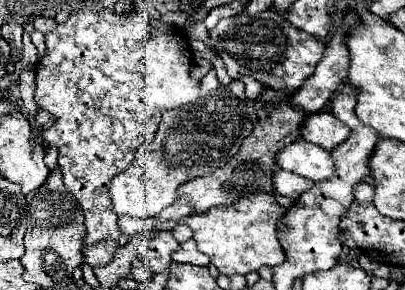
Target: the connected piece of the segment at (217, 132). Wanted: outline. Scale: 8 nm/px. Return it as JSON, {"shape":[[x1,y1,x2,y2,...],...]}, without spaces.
{"shape":[[211,67,201,79,201,97,193,105,165,113,155,139,139,147,135,163,111,181,113,211,119,217,155,217,175,201,179,185,225,165,251,131,253,123,247,119,245,103,217,81,215,69]]}

